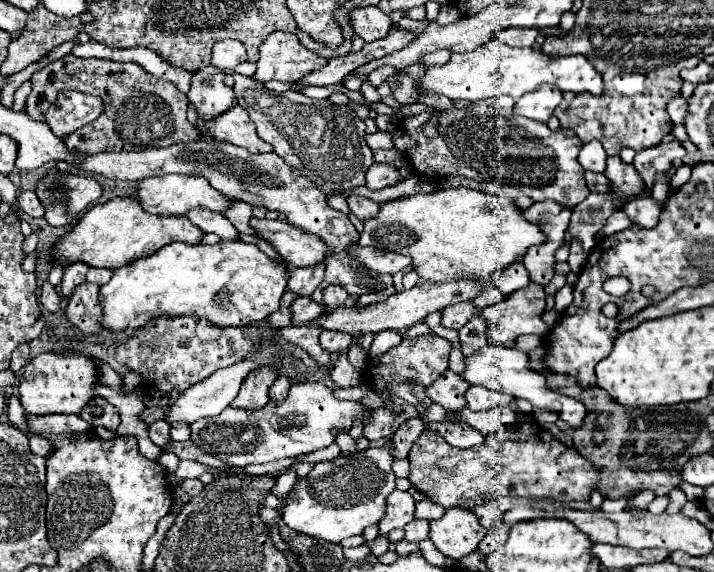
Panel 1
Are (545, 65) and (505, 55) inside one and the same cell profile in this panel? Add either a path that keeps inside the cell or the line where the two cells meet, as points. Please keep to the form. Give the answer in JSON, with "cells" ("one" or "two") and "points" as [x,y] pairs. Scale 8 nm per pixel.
{"cells":"one","points":[[525,59]]}

